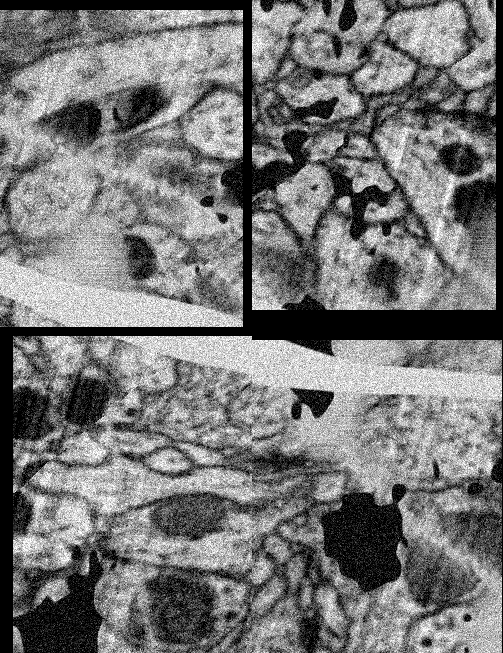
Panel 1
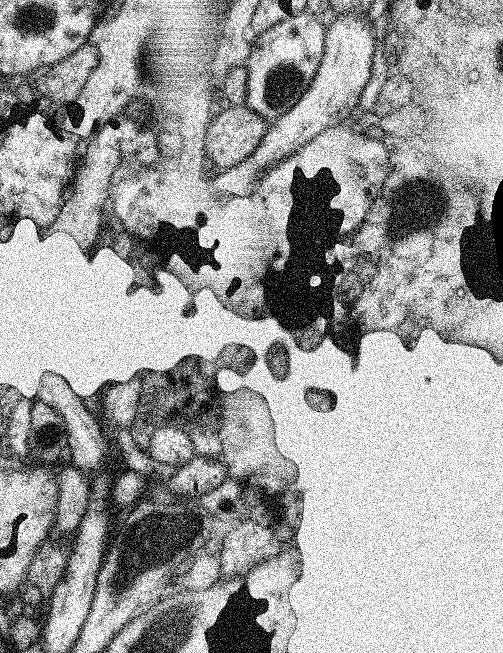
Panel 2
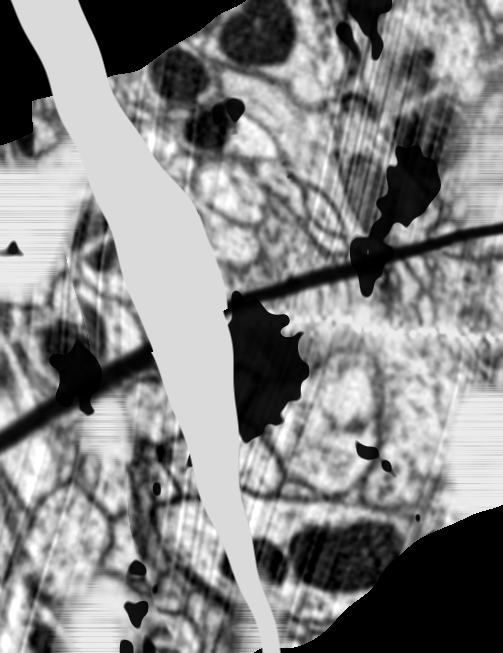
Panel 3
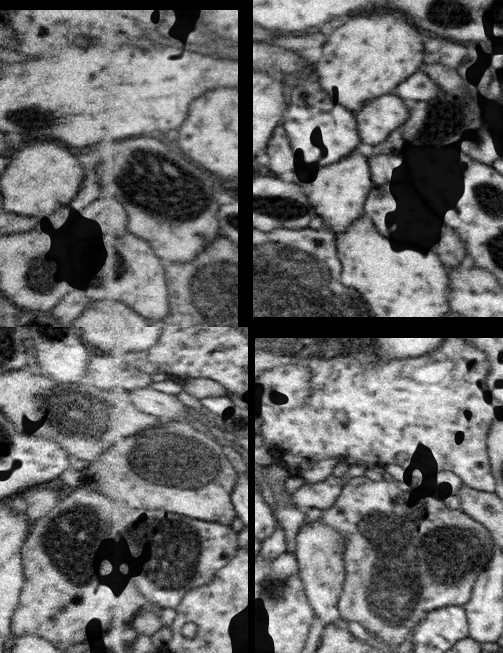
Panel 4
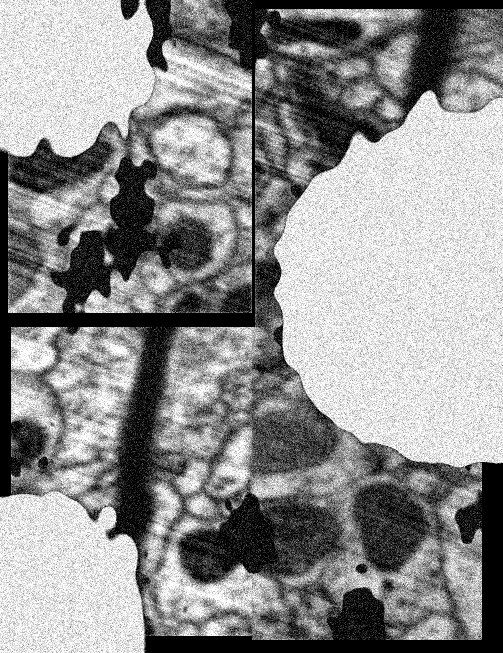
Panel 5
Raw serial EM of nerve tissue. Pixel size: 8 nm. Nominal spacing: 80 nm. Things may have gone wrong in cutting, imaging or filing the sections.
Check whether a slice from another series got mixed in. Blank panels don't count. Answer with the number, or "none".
2

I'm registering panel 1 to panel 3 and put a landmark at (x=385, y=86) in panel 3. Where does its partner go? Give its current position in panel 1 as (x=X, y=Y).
(x=113, y=587)

